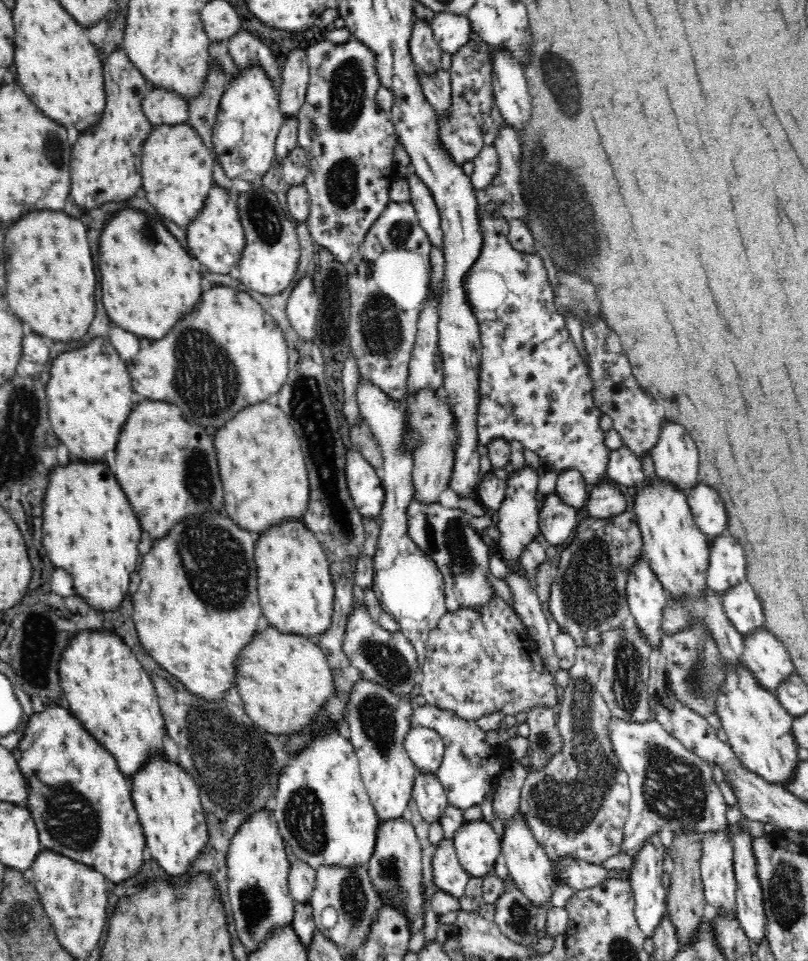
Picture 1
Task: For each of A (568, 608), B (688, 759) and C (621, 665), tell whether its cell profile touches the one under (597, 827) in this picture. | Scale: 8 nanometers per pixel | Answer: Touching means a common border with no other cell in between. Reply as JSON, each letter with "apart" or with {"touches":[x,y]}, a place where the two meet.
{"A":{"touches":[586,647]},"B":{"touches":[628,780]},"C":{"touches":[596,684]}}

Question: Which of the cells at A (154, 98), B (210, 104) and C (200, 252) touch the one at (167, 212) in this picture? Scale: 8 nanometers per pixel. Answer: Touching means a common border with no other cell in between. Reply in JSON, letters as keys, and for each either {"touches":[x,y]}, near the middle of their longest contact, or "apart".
{"A":{"touches":[169,124]},"B":{"touches":[201,138]},"C":{"touches":[201,208]}}

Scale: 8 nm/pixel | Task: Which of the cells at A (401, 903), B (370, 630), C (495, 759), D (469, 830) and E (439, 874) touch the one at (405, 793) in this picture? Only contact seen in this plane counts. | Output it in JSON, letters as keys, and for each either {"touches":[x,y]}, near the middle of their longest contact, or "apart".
{"A":{"touches":[390,821]},"B":{"touches":[382,686]},"C":{"touches":[411,715]},"D":"apart","E":"apart"}

